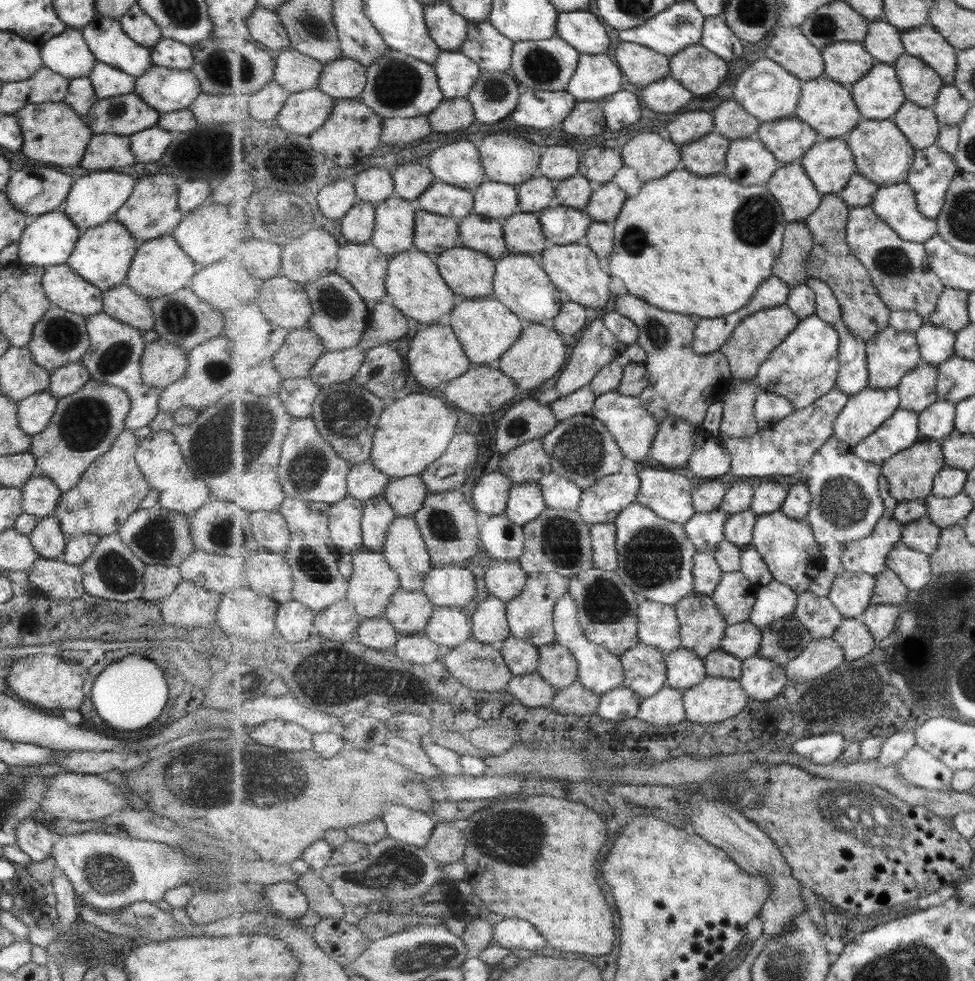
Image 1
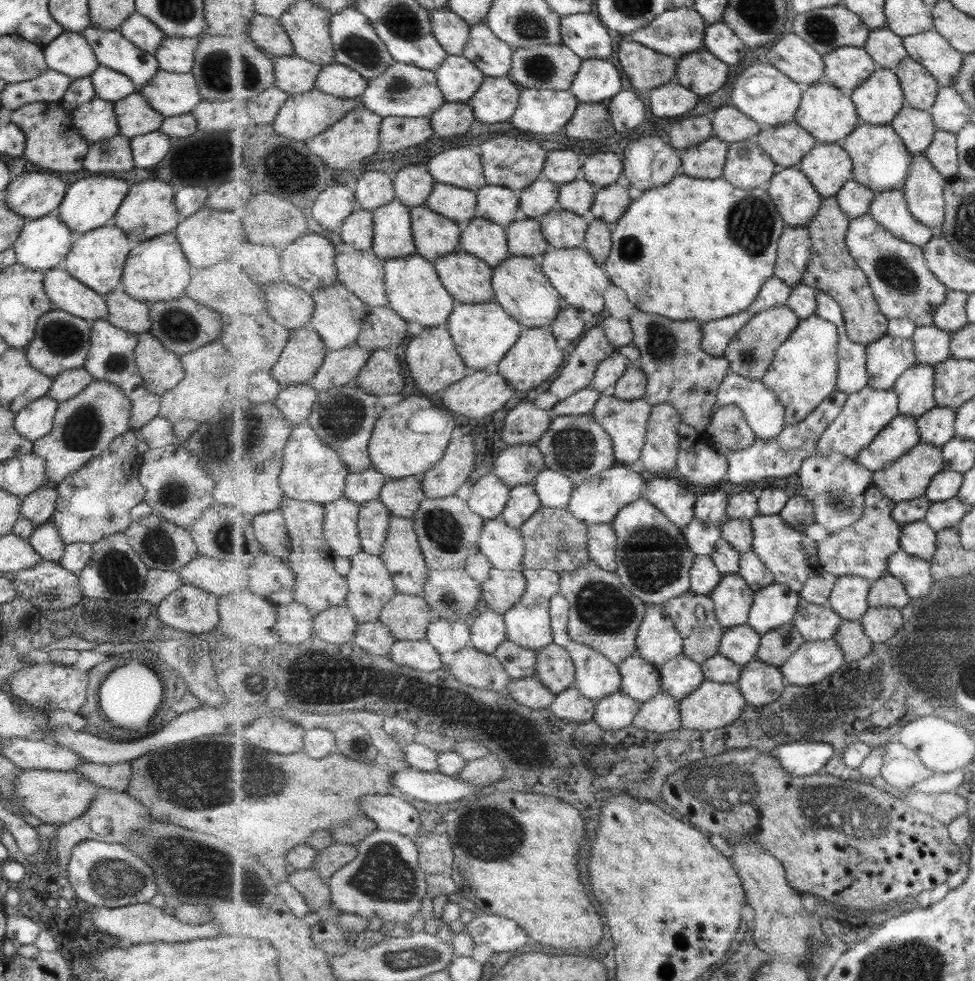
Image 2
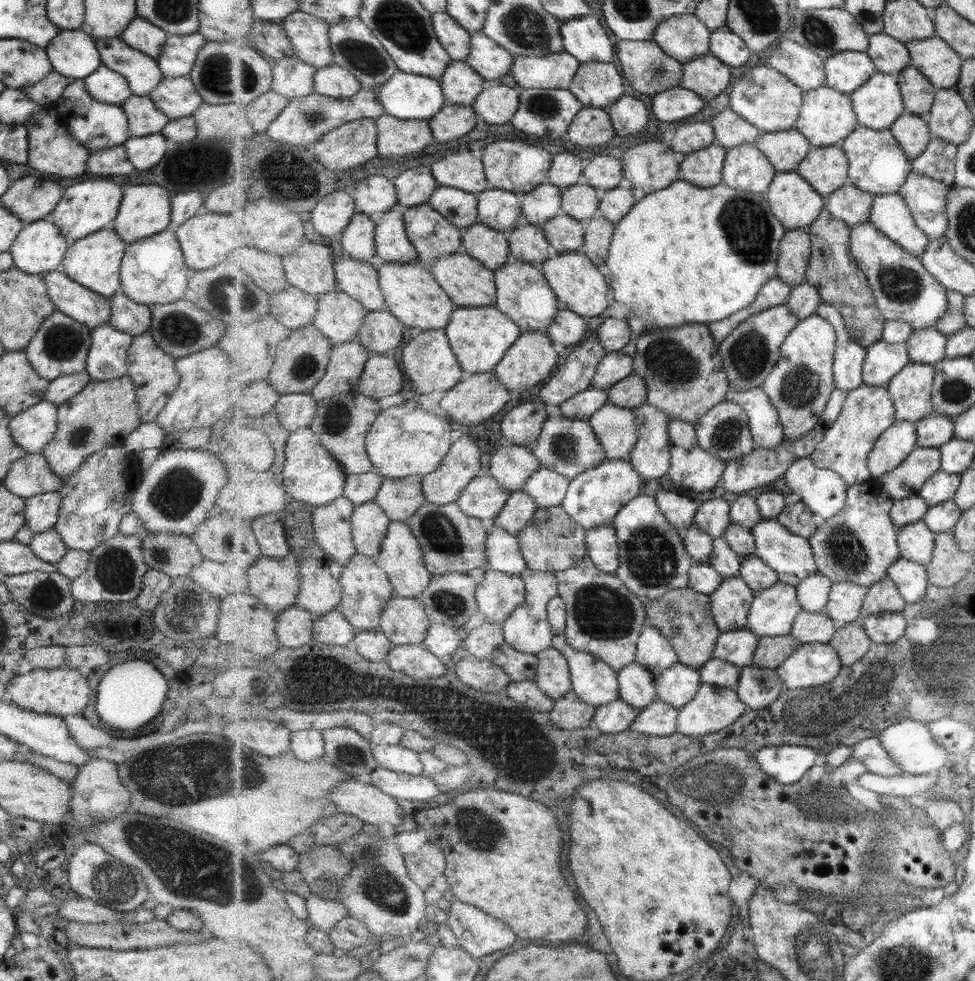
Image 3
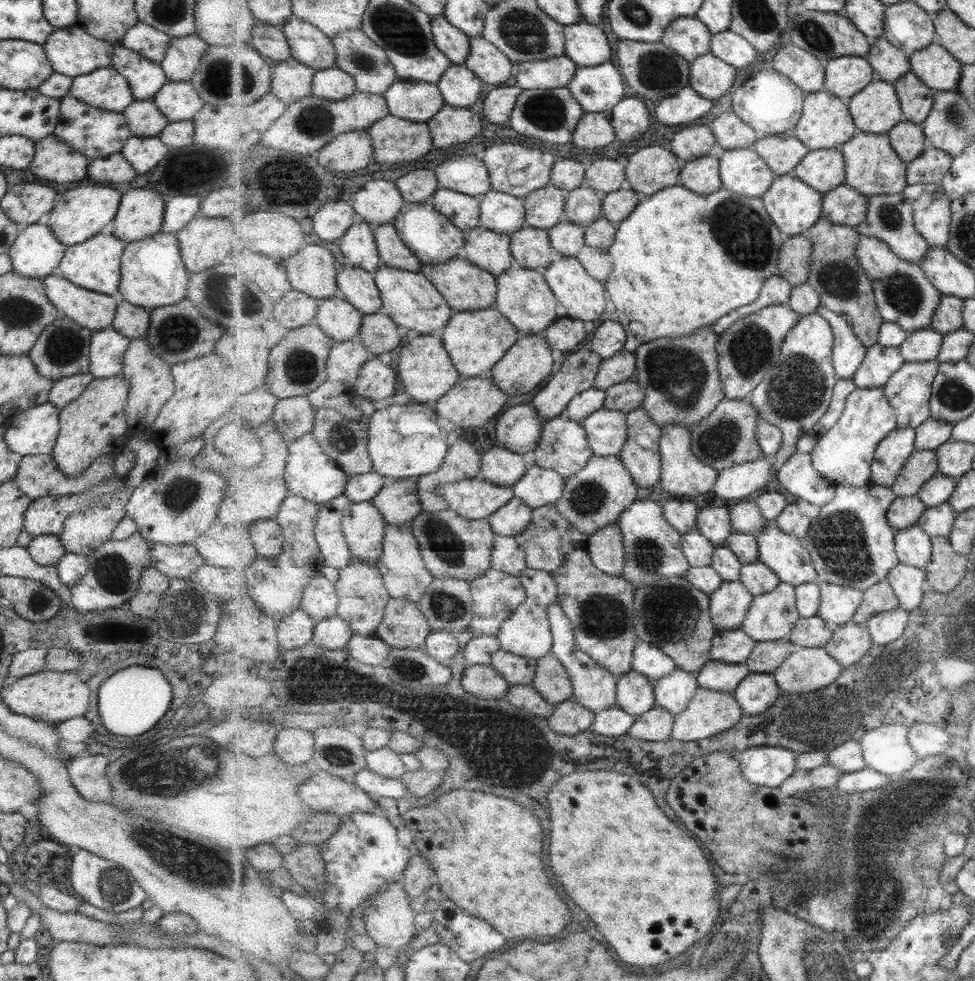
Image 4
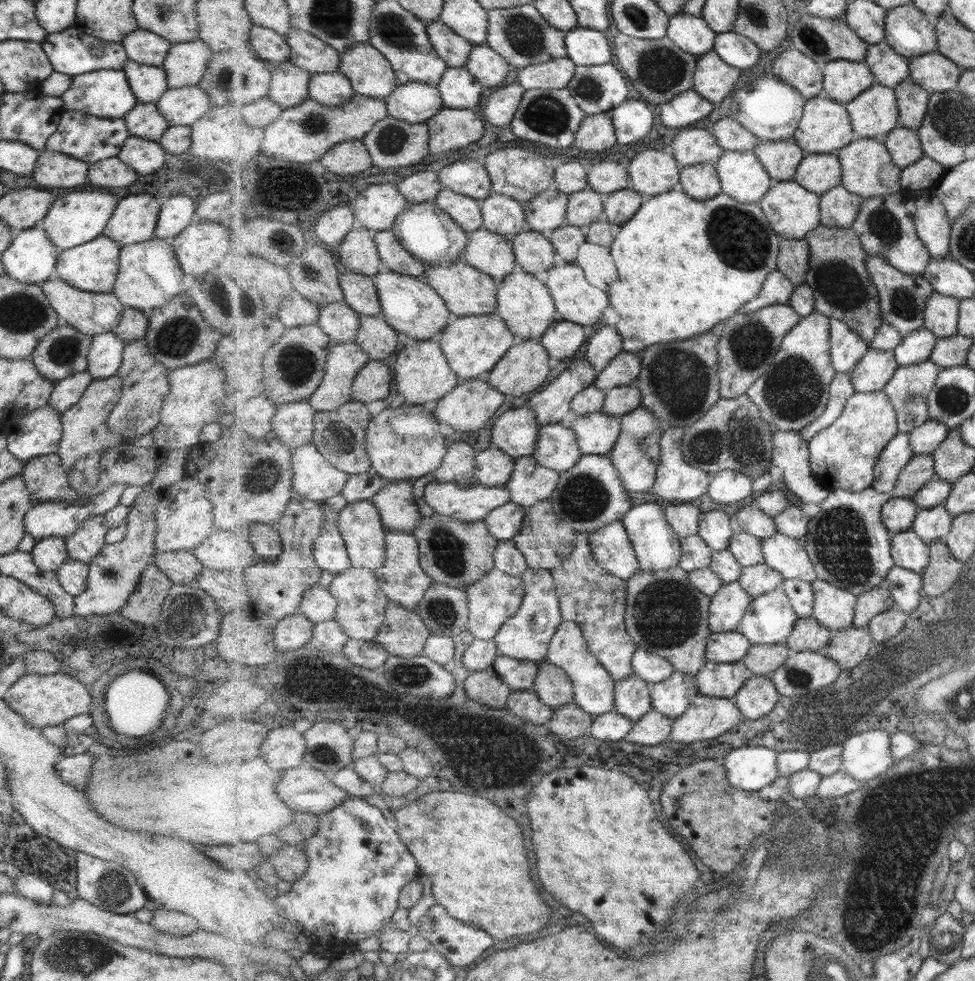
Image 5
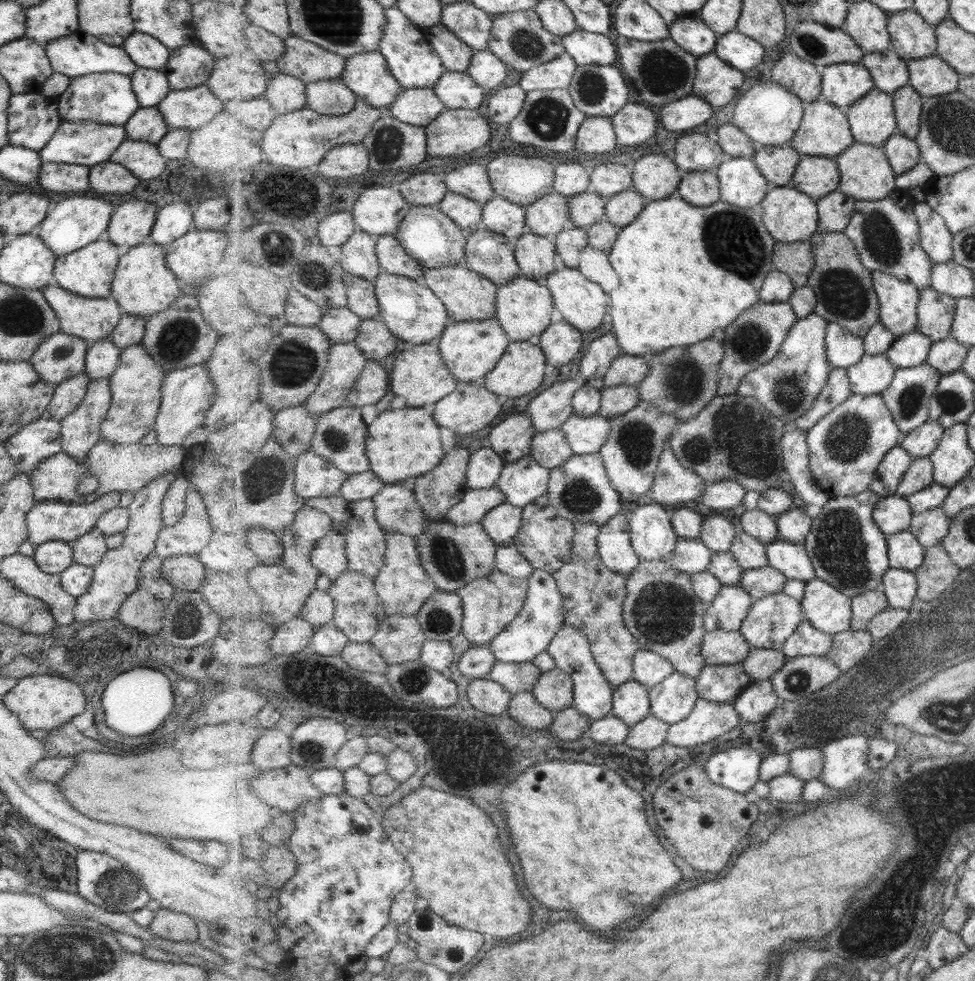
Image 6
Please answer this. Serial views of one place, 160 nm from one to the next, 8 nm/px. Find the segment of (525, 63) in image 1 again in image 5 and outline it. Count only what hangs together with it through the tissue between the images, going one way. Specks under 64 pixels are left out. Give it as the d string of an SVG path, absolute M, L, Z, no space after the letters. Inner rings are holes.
M559 57L518 70L517 82L521 83L526 90L561 89L569 86L575 73L575 61L571 57Z

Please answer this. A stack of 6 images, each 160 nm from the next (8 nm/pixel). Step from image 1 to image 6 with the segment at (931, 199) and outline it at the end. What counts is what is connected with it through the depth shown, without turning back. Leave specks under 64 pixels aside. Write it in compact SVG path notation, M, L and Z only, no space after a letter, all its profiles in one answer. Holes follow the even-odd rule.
M920 200L914 206L921 228L922 247L935 263L950 262L954 258L954 233L946 220L929 204Z

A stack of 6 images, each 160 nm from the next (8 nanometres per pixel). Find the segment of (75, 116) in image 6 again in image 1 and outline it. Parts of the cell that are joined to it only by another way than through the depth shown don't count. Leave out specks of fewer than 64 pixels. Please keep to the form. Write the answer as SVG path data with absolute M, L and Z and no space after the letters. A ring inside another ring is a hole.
M96 62L86 77L98 99L134 92L135 79L132 76L101 62Z

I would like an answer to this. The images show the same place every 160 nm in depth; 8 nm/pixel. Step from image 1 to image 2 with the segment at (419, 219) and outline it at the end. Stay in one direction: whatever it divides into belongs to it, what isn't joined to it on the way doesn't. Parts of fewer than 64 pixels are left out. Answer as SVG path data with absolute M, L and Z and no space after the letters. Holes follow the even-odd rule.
M426 205L413 206L410 211L418 254L434 262L460 249L462 226Z

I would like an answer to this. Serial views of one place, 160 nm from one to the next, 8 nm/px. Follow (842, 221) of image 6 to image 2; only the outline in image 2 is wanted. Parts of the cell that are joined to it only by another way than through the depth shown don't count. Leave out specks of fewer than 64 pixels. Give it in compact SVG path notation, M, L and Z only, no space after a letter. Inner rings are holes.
M851 178L838 192L837 199L843 212L846 212L852 220L870 212L876 194L876 191Z

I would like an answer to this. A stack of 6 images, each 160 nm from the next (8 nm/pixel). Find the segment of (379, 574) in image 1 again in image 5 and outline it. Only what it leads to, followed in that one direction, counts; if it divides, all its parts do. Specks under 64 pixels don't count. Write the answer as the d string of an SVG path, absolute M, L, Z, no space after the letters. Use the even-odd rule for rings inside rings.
M351 567L340 572L331 583L330 591L338 600L336 620L351 639L373 641L386 620L390 600L379 586L378 576L368 568Z

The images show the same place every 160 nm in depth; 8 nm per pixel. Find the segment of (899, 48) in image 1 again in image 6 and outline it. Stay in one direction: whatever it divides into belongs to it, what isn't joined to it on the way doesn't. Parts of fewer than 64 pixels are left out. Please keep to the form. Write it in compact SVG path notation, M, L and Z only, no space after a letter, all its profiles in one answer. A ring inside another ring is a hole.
M893 48L883 53L867 53L860 62L870 69L875 88L883 92L893 94L910 82L908 61L899 56Z

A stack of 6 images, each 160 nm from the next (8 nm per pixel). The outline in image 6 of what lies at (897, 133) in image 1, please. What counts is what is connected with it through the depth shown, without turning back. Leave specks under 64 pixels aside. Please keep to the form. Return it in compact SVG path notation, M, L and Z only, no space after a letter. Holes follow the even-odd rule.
M856 142L835 157L842 172L838 190L859 201L877 201L890 197L897 189L898 175L887 158L886 149L874 144Z

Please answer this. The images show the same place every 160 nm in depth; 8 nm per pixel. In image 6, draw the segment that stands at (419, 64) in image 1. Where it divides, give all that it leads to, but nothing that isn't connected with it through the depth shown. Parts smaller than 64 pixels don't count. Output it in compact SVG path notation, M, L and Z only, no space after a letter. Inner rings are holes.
M407 88L399 93L389 113L407 124L426 127L446 109L434 89Z

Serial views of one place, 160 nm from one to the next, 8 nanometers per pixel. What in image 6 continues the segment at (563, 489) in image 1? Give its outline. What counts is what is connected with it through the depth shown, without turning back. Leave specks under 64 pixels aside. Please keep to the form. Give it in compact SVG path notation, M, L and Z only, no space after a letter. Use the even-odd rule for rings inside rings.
M528 455L515 463L507 462L496 486L506 494L507 503L526 507L535 498L547 495L549 484L550 468Z

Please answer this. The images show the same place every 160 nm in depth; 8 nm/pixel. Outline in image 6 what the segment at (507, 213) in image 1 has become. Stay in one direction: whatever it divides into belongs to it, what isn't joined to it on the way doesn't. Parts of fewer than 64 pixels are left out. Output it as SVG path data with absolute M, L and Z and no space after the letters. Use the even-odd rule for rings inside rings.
M499 195L483 206L483 220L485 228L515 240L525 233L525 207Z

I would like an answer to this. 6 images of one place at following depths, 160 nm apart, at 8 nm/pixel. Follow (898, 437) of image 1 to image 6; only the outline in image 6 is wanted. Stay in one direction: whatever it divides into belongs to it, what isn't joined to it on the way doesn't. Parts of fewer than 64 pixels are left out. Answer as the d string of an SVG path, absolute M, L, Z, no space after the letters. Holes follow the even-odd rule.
M901 444L891 449L883 459L882 464L879 465L870 490L879 493L882 497L895 495L914 460L909 452L901 447Z

